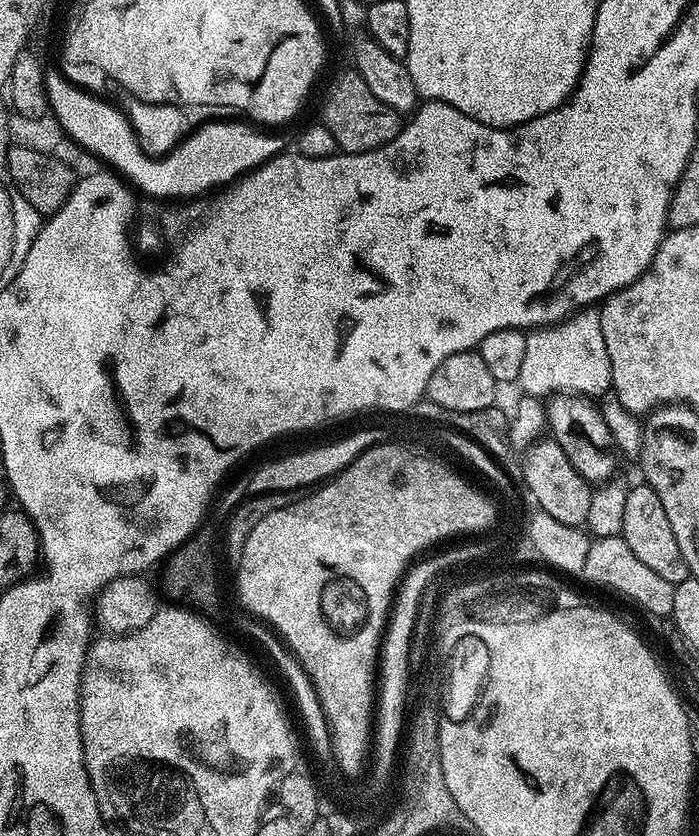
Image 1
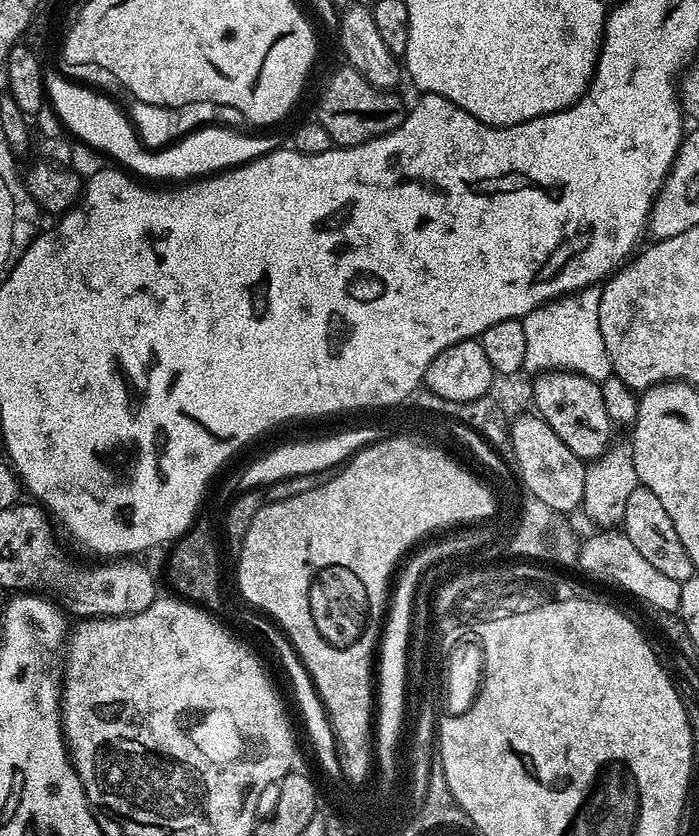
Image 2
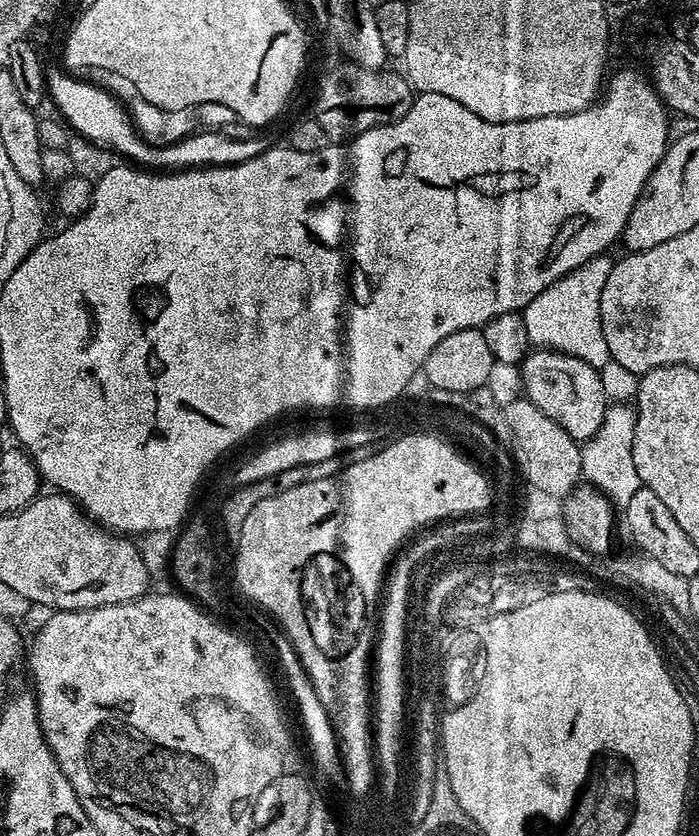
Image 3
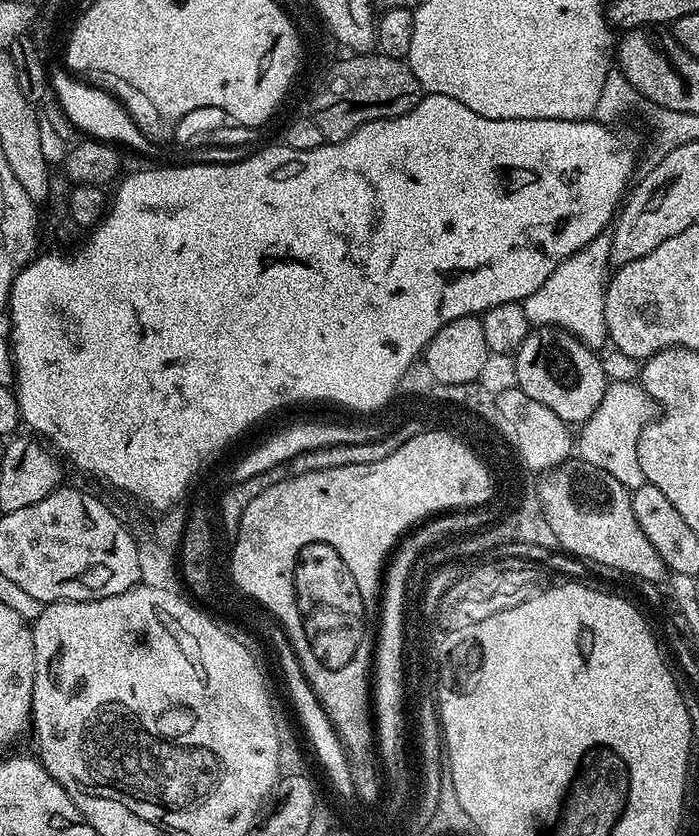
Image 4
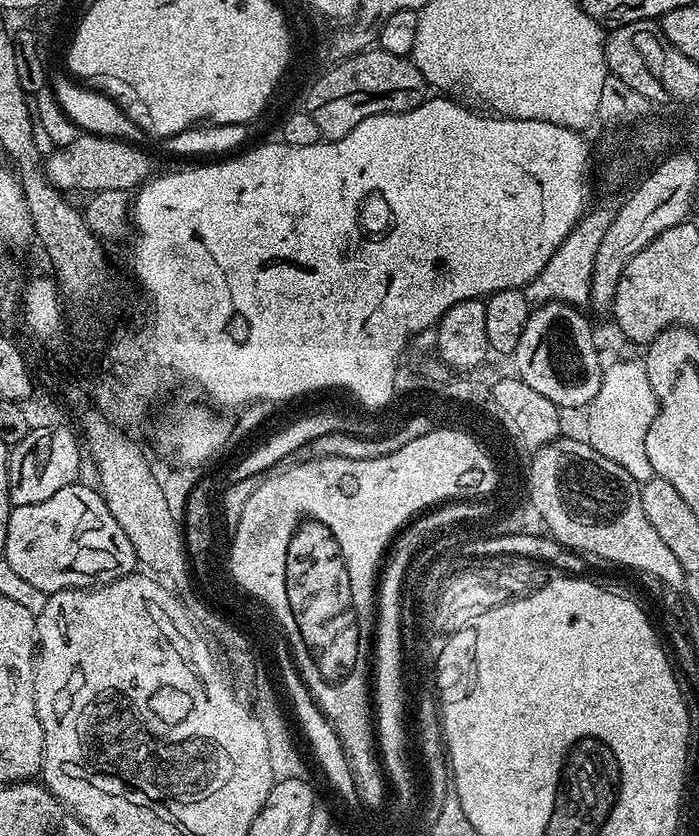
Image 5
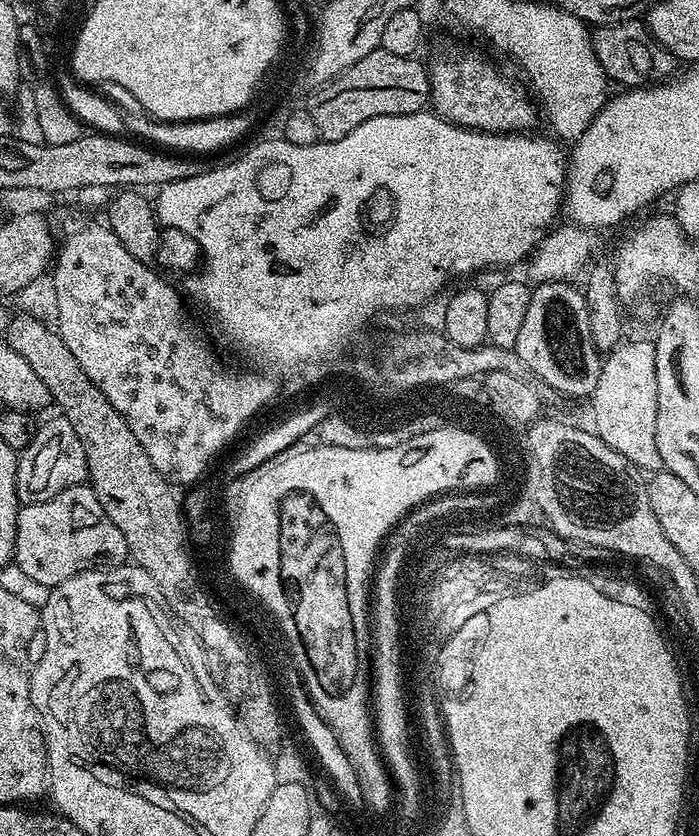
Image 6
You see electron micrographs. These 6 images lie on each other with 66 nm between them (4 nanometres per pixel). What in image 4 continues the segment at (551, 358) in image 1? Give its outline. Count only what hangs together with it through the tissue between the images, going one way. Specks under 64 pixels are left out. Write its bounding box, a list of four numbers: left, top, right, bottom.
[523,233,611,350]

